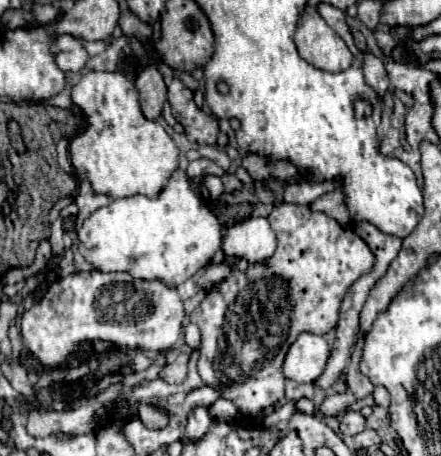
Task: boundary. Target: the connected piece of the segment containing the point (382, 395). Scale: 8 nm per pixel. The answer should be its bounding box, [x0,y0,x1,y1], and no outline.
[372,386,390,408]

